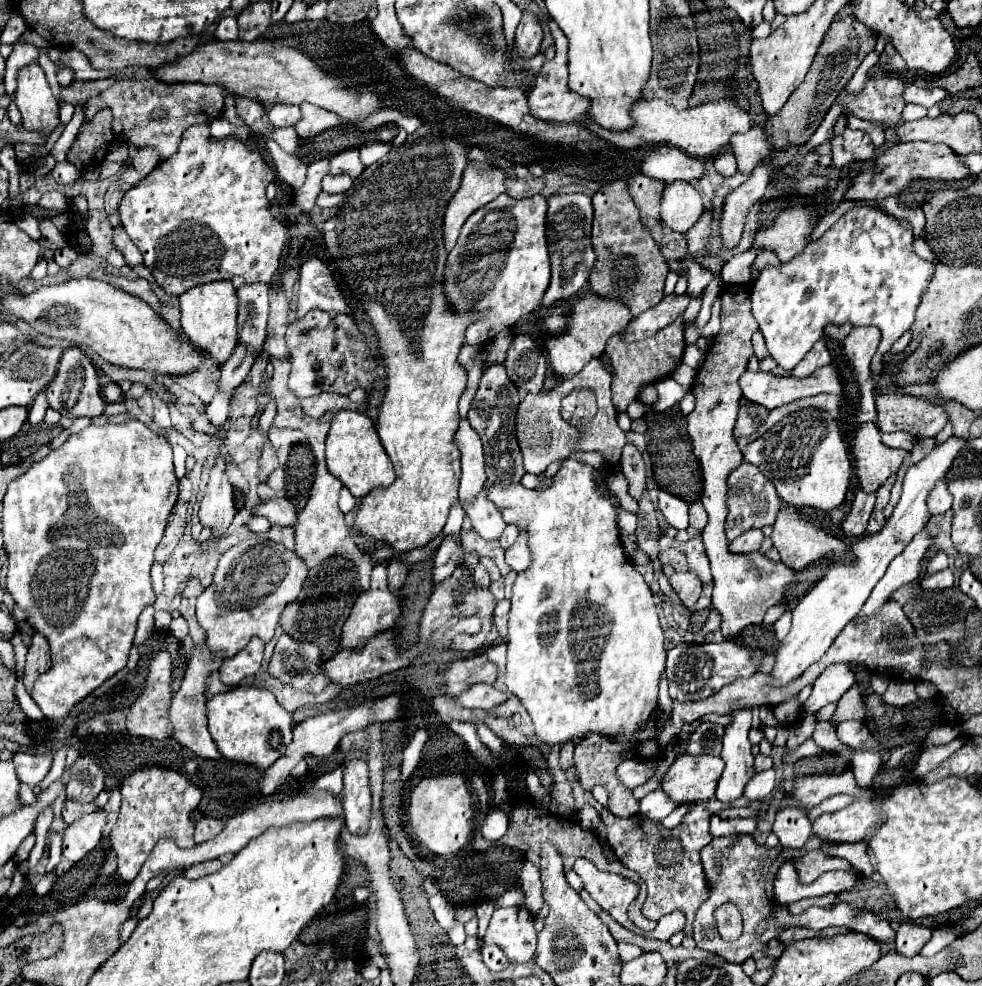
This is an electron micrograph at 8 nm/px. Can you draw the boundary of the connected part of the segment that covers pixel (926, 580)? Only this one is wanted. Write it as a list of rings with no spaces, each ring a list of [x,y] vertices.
[[[946,568],[942,572],[934,572],[934,574],[928,574],[920,580],[920,586],[924,590],[940,590],[940,588],[948,588],[954,584],[954,574]]]

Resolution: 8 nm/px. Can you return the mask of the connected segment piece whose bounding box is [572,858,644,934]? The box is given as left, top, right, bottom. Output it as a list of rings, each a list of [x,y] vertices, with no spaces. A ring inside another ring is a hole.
[[[580,858],[574,862],[572,868],[584,884],[584,890],[590,892],[590,896],[616,920],[620,922],[624,928],[644,934],[640,932],[628,918],[626,910],[630,906],[630,902],[636,898],[638,894],[638,886],[634,882],[630,882],[628,878],[622,878],[618,874],[604,874],[600,872],[590,860]]]

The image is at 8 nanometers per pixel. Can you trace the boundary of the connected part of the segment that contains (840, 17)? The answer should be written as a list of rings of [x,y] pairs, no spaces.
[[[852,2],[846,4],[834,16],[834,22],[832,22],[828,34],[824,36],[820,52],[816,54],[804,82],[794,90],[794,94],[788,98],[784,108],[776,116],[768,118],[768,122],[766,122],[766,132],[776,150],[788,148],[792,144],[804,144],[810,140],[810,136],[816,132],[816,128],[824,120],[826,112],[834,104],[838,92],[848,84],[848,80],[852,78],[852,74],[856,72],[856,68],[864,60],[864,56],[874,46],[876,46],[876,32],[872,32],[870,28],[864,28],[864,24],[860,24],[860,20],[856,20],[856,16],[852,16]]]

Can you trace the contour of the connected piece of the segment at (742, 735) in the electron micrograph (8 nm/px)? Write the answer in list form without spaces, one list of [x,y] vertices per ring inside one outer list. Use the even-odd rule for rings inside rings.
[[[738,708],[728,716],[732,722],[726,726],[722,738],[724,746],[720,754],[726,768],[718,780],[716,790],[716,798],[722,802],[730,802],[742,796],[744,786],[752,778],[754,768],[754,756],[750,754],[752,744],[748,740],[748,730],[752,726],[752,708]]]

